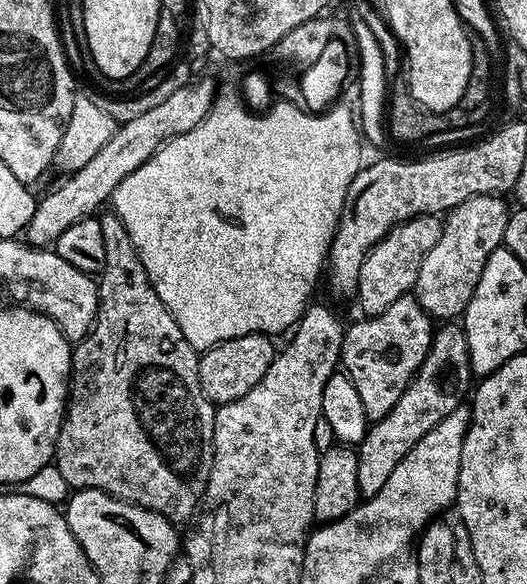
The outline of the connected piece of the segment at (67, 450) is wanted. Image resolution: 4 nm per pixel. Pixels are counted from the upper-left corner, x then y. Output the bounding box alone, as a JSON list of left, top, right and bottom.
[54,210,216,525]

